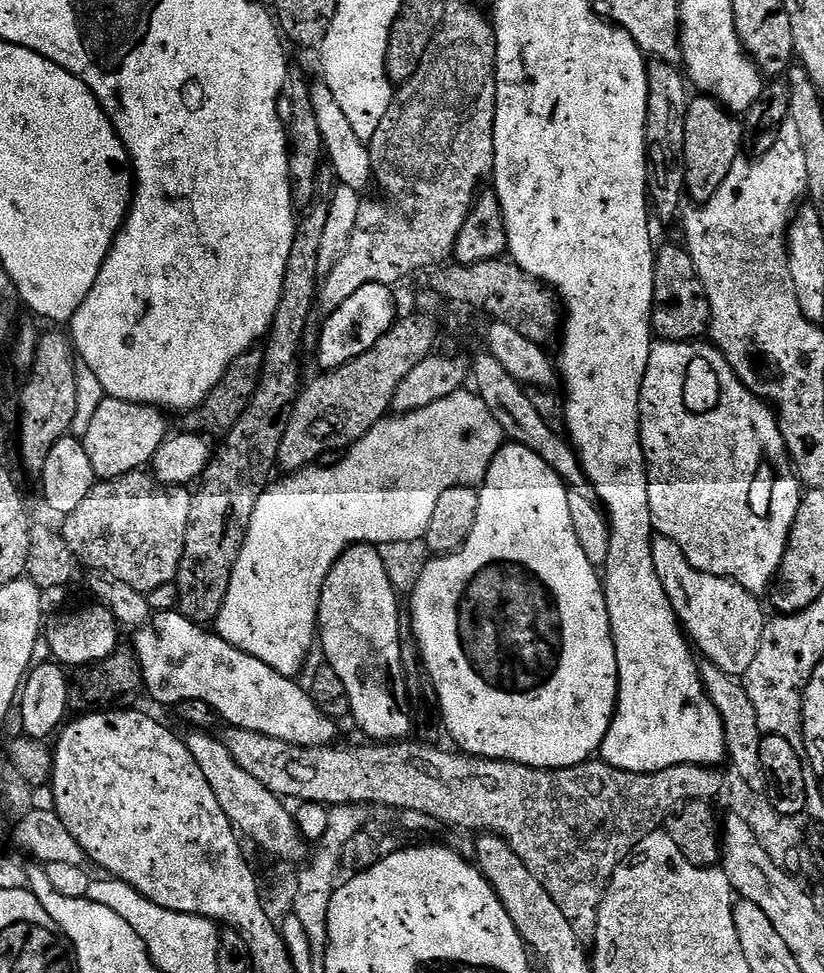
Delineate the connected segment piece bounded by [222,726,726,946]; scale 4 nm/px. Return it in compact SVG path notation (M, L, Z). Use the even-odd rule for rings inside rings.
M231 726L225 727L223 730L225 731L222 733L224 745L226 750L230 750L234 762L238 762L238 766L242 766L242 770L246 770L246 774L250 774L253 778L258 778L258 782L262 782L262 786L266 786L266 790L270 790L275 796L279 796L285 801L291 802L291 800L296 800L295 802L323 804L325 806L375 806L374 804L380 804L379 807L381 809L401 808L402 810L418 810L421 814L428 814L432 818L436 818L448 828L467 828L475 834L500 836L508 843L510 850L514 850L514 854L518 854L518 858L522 858L522 863L525 864L526 870L530 870L530 874L534 874L534 878L538 878L538 882L542 882L542 887L546 889L546 894L550 894L550 898L554 898L558 910L562 910L562 914L566 914L566 922L570 922L570 927L574 929L574 934L578 934L580 943L585 946L592 946L596 943L598 910L602 906L604 895L610 886L614 870L618 870L620 863L636 849L638 842L642 842L642 838L646 838L650 834L661 831L667 825L670 813L679 808L681 804L687 804L689 800L715 801L715 796L719 792L721 795L726 788L726 780L723 780L716 773L719 771L715 767L703 764L670 766L670 770L651 772L650 774L634 774L626 770L618 770L596 758L578 766L570 766L569 768L531 768L525 764L515 764L509 760L487 760L481 756L469 756L459 750L443 752L442 747L433 746L425 742L415 742L416 744L408 744L409 742L384 742L379 746L368 746L372 748L336 748L337 746L303 748L302 746L287 744L278 738L270 738L266 734L258 734L250 730L242 730L241 728L233 728Z

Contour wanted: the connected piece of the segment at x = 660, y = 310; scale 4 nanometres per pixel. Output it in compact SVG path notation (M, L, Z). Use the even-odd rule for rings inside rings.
M679 243L668 244L656 254L654 266L654 298L652 299L652 330L660 340L673 340L679 344L696 342L709 331L712 315L706 290L698 278L698 270L690 258L687 247Z

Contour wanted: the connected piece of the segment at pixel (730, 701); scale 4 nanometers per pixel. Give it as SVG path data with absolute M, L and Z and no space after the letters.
M708 661L700 664L700 677L703 680L705 692L714 702L715 709L722 718L725 755L729 765L732 764L736 772L735 777L746 782L750 790L765 793L767 791L766 774L762 769L761 758L761 742L764 735L758 726L757 714L754 706L751 705L749 695L745 692L743 683L733 676L726 675L724 671L718 670Z

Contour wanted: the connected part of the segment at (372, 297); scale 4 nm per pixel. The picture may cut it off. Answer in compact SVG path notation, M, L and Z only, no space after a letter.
M386 284L362 286L358 294L353 294L347 302L338 306L338 310L331 312L320 332L320 353L316 360L321 364L321 369L341 368L346 362L366 354L366 350L374 347L390 331L398 319L396 300L392 297L392 292L393 289Z

